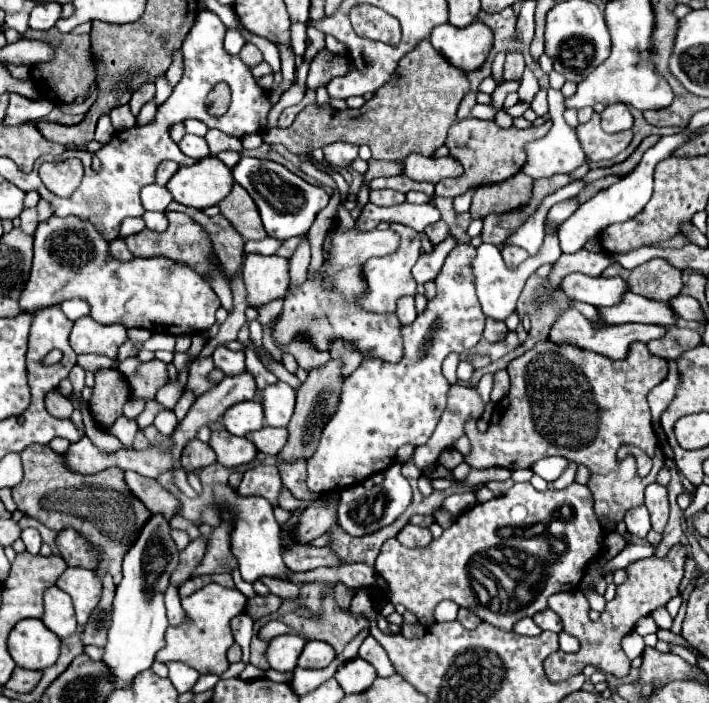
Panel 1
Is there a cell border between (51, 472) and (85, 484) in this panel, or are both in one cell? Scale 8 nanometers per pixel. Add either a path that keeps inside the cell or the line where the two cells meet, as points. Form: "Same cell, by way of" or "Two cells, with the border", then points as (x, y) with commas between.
Same cell, by way of (68, 476)

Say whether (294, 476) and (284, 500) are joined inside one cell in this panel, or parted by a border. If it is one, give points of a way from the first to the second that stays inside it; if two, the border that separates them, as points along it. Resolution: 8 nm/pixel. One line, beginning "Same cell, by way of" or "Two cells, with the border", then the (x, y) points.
Two cells, with the border (284, 488), (287, 488), (297, 499), (311, 500)

